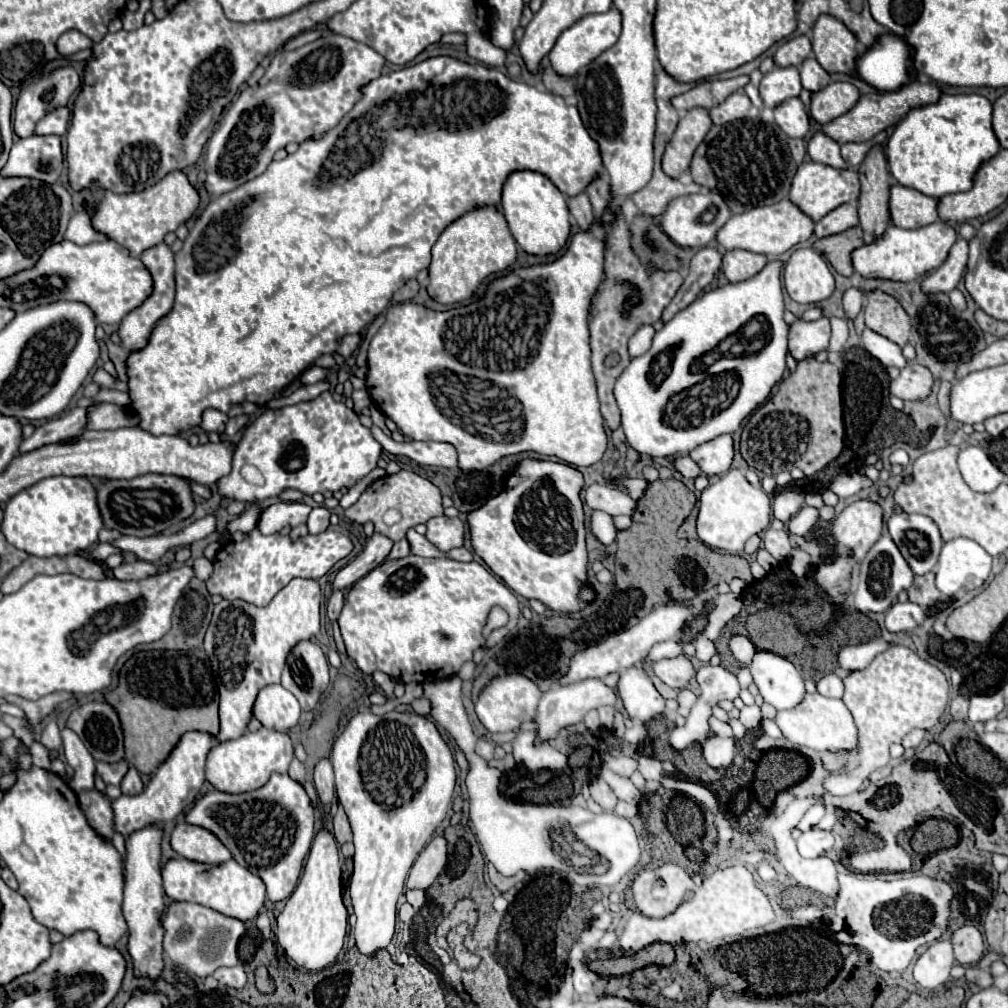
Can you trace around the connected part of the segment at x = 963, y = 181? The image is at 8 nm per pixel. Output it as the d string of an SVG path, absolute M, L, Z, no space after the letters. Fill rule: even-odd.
M977 93L939 97L937 103L909 109L895 125L887 141L887 163L891 175L903 185L929 197L969 191L979 165L999 151L999 141L991 129L993 107Z

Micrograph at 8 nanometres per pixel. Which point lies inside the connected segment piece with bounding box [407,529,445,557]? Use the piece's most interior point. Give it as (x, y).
(419, 545)

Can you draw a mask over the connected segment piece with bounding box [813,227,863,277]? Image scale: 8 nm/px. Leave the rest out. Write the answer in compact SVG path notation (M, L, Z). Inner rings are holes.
M851 227L843 233L817 239L813 243L813 249L817 253L821 253L839 275L849 277L849 275L853 275L851 251L861 245L863 245L863 231L859 227Z

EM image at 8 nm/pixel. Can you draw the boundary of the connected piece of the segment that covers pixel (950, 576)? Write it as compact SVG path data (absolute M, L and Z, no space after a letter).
M957 537L943 543L935 575L943 595L979 589L991 573L991 555L975 541Z

